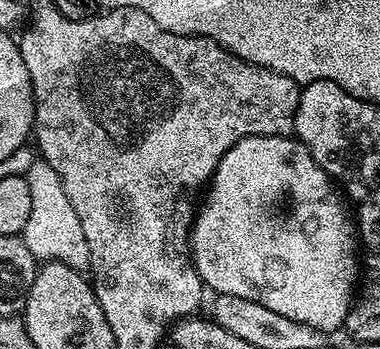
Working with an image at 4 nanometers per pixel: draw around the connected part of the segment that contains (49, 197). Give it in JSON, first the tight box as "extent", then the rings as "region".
{"extent":[21,159,91,271],"region":[[[39,159],[25,176],[30,196],[29,223],[25,223],[21,234],[25,247],[29,247],[36,262],[56,261],[80,271],[86,270],[91,264],[89,243],[85,243],[85,231],[81,231],[77,211],[73,211],[73,203],[69,203],[65,187],[61,187],[61,175],[57,175],[47,161]]]}

